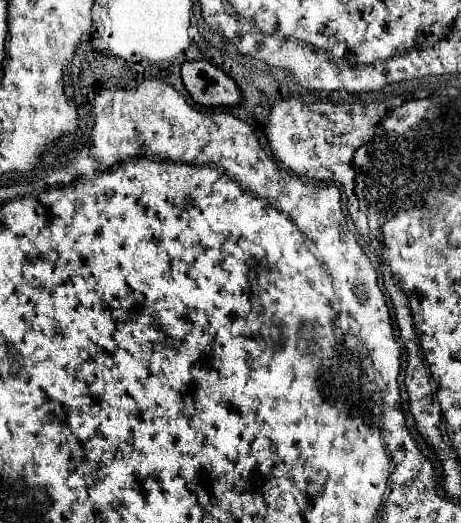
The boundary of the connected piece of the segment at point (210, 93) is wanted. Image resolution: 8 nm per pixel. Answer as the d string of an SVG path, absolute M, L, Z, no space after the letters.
M205 60L185 62L181 74L187 92L201 106L237 106L243 100L237 84Z

